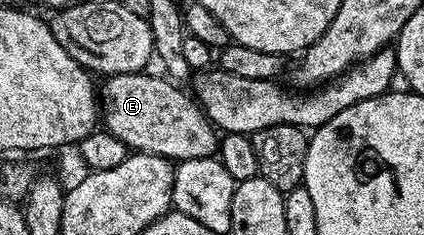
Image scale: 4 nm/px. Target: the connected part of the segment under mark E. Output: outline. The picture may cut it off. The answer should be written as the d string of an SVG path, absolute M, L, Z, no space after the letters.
M161 74L112 75L100 87L105 130L114 134L131 152L162 155L171 161L208 157L218 150L219 132L202 107L181 91L177 82Z

